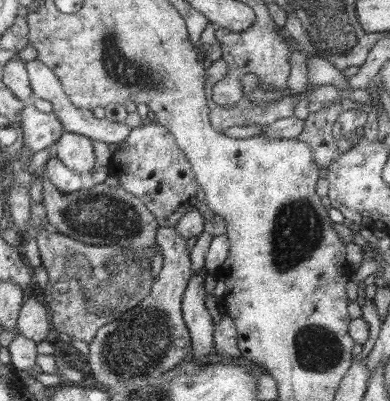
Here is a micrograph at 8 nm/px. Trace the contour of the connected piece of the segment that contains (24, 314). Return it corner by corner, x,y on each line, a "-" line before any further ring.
31,297
20,309
16,328
21,336
38,343
46,340
50,322
40,297

